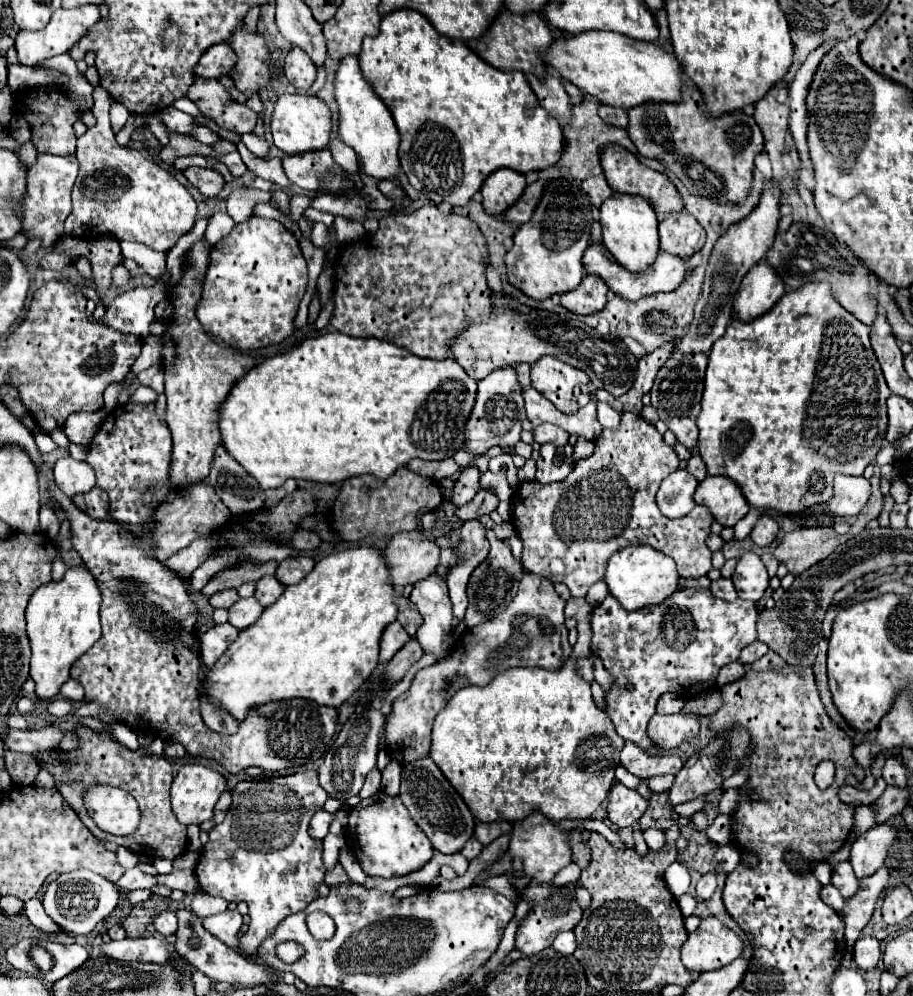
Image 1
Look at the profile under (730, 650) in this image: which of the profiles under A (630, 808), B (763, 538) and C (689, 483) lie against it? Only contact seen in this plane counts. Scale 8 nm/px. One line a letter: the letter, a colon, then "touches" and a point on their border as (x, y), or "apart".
A: apart
B: apart
C: apart

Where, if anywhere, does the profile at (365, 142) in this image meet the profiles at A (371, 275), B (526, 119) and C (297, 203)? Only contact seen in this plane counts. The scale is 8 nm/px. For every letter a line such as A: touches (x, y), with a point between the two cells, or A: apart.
A: apart
B: touches (386, 108)
C: apart

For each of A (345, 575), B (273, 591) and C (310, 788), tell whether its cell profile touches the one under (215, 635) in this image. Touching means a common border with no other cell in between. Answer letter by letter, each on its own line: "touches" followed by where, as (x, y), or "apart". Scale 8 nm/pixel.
A: touches (223, 652)
B: apart
C: apart

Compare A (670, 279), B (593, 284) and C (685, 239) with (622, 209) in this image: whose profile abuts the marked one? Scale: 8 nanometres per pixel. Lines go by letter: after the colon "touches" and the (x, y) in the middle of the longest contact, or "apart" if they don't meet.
A: touches (624, 266)
B: apart
C: touches (658, 234)

